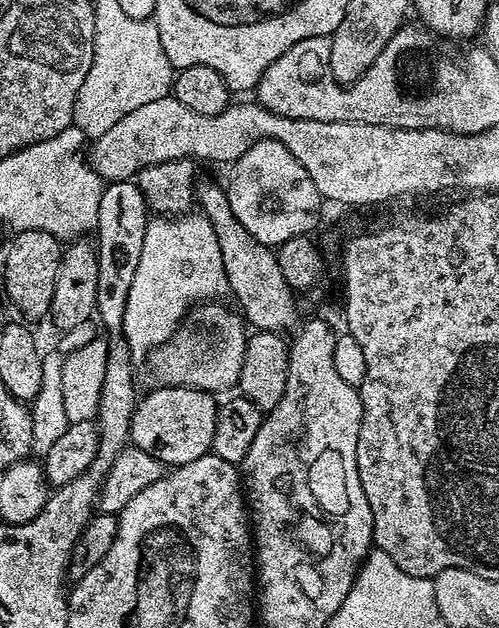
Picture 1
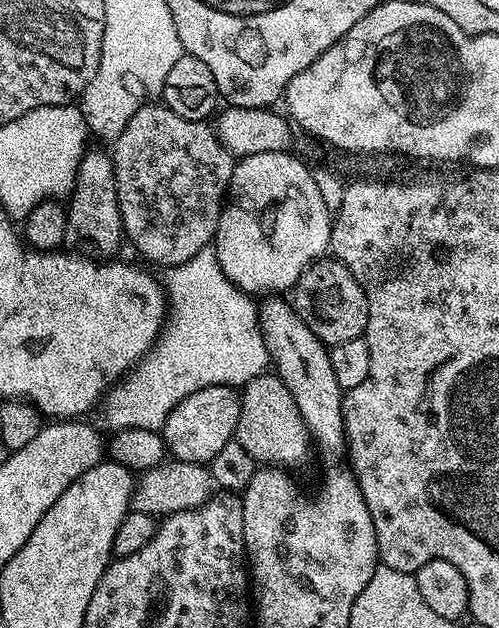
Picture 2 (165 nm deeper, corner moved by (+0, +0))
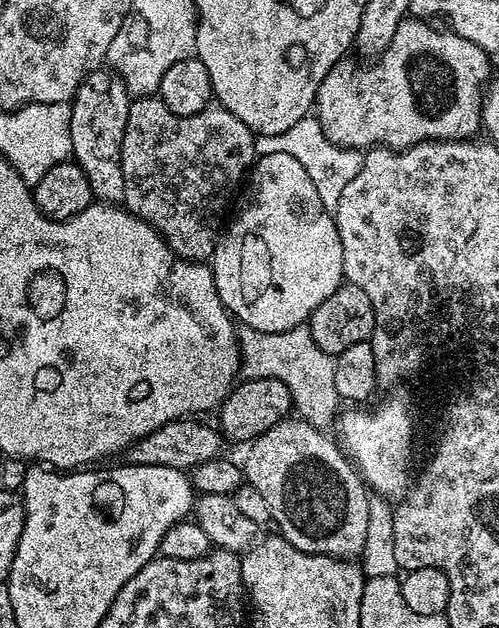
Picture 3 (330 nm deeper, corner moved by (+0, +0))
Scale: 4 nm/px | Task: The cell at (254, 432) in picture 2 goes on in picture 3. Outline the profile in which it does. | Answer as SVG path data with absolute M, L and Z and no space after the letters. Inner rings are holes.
M285 418L280 420L273 428L266 430L261 436L257 436L255 440L251 441L249 448L252 449L249 450L248 457L242 460L242 476L249 485L252 485L258 494L262 494L262 497L266 498L271 523L273 525L277 524L280 527L277 528L279 535L283 536L286 542L290 542L290 546L294 546L306 554L318 554L319 556L333 556L339 560L351 560L359 557L366 546L366 526L369 525L370 517L370 492L365 485L363 476L356 471L352 461L342 451L341 445L333 437L332 441L327 435L329 435L327 431L318 429L301 418Z

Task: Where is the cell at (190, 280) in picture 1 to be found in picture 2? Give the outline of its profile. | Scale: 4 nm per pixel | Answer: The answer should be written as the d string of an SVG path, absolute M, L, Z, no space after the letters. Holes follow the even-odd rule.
M211 247L163 274L170 322L165 323L158 342L134 371L108 389L98 410L100 414L94 420L99 431L128 428L161 431L174 406L190 398L190 394L208 386L243 386L269 371L270 359L260 329L257 301L234 286Z

